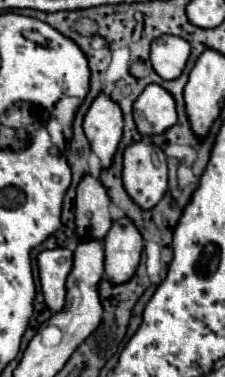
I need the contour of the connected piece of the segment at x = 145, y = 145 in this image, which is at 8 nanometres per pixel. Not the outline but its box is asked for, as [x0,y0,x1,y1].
[123,140,167,210]

